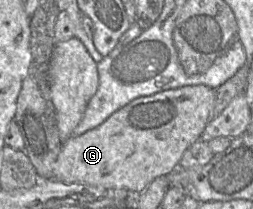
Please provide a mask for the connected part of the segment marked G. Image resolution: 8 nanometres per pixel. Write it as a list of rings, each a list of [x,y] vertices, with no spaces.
[[[205,85],[184,86],[151,96],[139,97],[111,114],[99,126],[62,143],[52,170],[51,179],[63,183],[79,183],[104,188],[107,191],[127,189],[141,193],[159,176],[167,176],[179,163],[183,153],[197,140],[210,121],[216,90]]]

